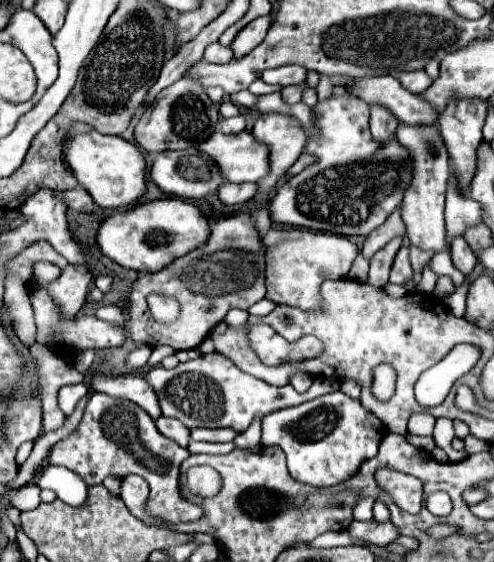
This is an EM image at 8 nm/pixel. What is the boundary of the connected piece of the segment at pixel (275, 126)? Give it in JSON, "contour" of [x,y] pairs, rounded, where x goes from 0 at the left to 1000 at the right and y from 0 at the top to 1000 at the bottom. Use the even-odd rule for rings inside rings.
{"contour":[[[540,199],[520,210],[512,238],[524,253],[545,260],[549,270],[549,306],[524,327],[524,342],[545,342],[573,317],[581,299],[605,281],[621,256],[617,231],[597,206]]]}

